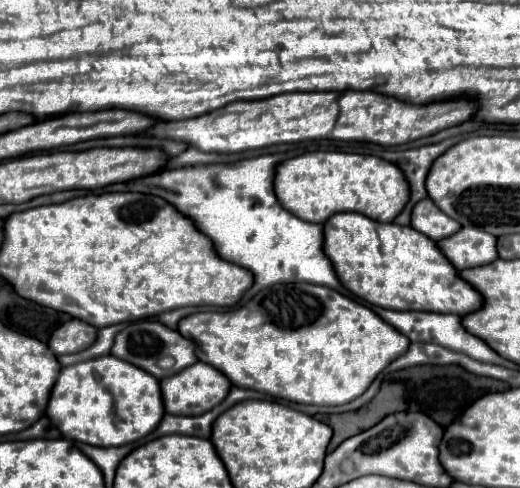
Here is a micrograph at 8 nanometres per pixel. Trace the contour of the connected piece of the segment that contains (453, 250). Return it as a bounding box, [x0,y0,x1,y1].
[440,228,498,270]

